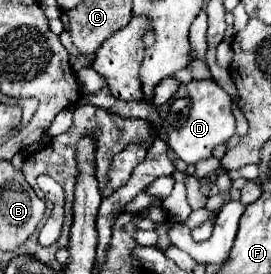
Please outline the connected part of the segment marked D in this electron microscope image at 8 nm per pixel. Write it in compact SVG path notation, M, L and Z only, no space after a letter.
M208 79L184 83L168 103L158 107L158 113L170 149L188 165L212 157L212 149L220 143L228 143L236 127L230 95L218 83Z

